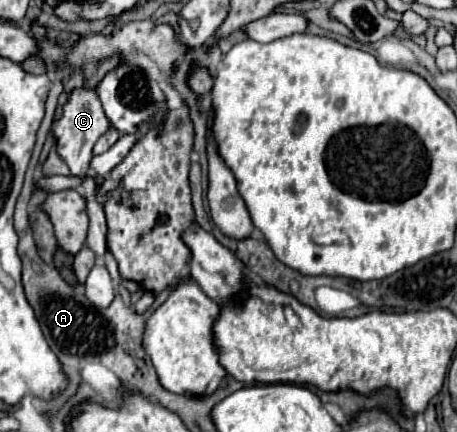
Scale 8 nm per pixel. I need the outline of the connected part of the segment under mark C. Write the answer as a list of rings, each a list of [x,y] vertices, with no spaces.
[[[73,89],[67,103],[63,105],[63,115],[59,119],[53,119],[51,135],[55,139],[57,155],[69,165],[73,175],[85,175],[85,167],[89,165],[89,159],[93,157],[93,145],[101,135],[105,135],[111,129],[111,123],[101,107],[99,95],[95,89]]]

